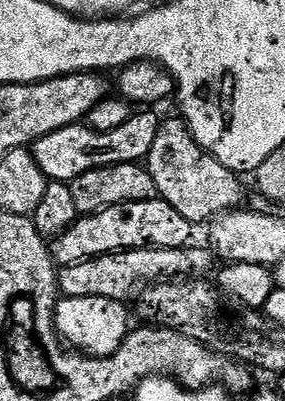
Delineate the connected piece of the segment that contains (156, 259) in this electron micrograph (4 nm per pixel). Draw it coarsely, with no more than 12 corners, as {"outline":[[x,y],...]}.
{"outline":[[126,249],[64,265],[63,297],[126,302],[143,280],[207,275],[216,254]]}

